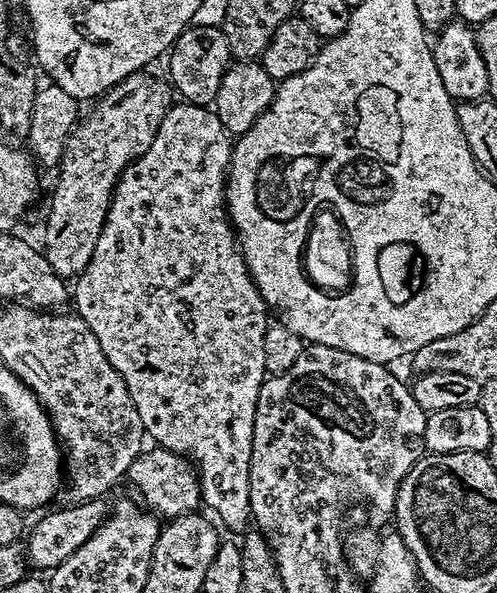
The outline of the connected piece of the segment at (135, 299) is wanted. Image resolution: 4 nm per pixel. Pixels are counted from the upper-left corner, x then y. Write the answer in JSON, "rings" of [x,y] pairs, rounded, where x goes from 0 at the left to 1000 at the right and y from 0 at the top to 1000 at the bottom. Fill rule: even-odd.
{"rings":[[[364,169],[340,180],[336,196],[328,196],[328,209],[320,209],[320,223],[312,223],[312,236],[304,236],[304,250],[296,250],[296,256],[288,256],[288,263],[280,263],[243,292],[243,300],[235,307],[235,315],[227,325],[227,336],[219,346],[215,358],[215,371],[207,378],[207,391],[199,398],[199,411],[191,411],[191,432],[183,432],[183,445],[175,445],[175,452],[165,462],[157,462],[151,470],[151,481],[143,489],[143,509],[151,518],[151,526],[171,541],[175,553],[183,553],[183,560],[191,560],[191,573],[199,573],[199,587],[207,587],[207,600],[215,600],[215,607],[223,614],[223,621],[231,621],[231,627],[239,627],[239,634],[247,634],[247,648],[256,648],[256,661],[264,661],[264,675],[272,681],[272,688],[280,695],[280,708],[288,715],[294,734],[302,740],[308,739],[318,754],[328,759],[342,759],[360,769],[378,772],[388,781],[396,803],[404,809],[404,843],[416,855],[423,853],[457,885],[469,894],[491,895],[493,885],[503,885],[505,868],[501,863],[501,784],[505,782],[505,755],[509,754],[509,730],[513,728],[513,688],[521,675],[521,661],[525,649],[533,644],[537,626],[529,614],[529,567],[537,560],[537,553],[545,548],[545,530],[533,514],[529,499],[521,492],[521,486],[509,476],[509,467],[501,464],[501,454],[493,444],[493,432],[485,425],[477,391],[469,384],[469,376],[461,373],[461,356],[453,346],[453,302],[461,285],[461,265],[469,261],[469,248],[465,245],[465,228],[453,212],[441,202],[435,184],[416,179],[388,179],[382,172]]]}

